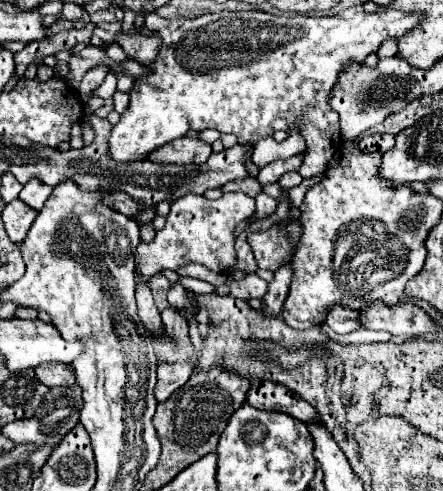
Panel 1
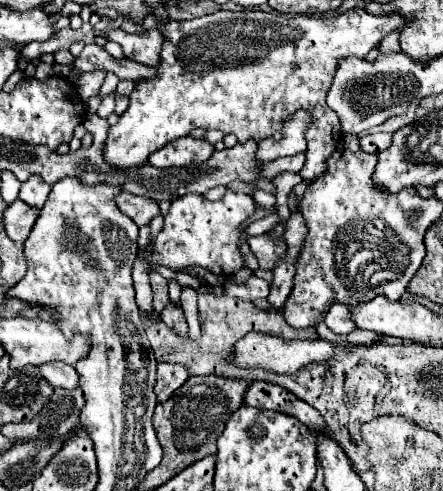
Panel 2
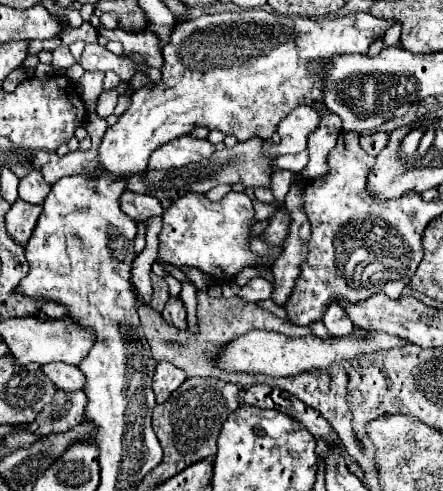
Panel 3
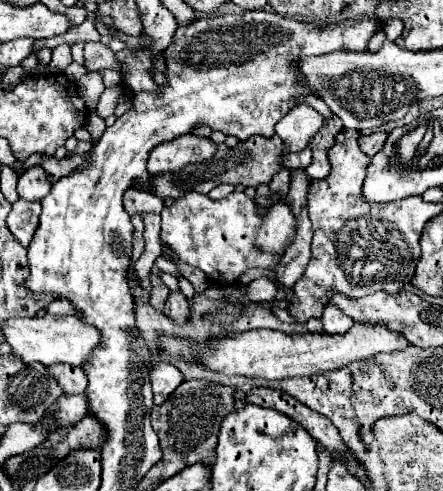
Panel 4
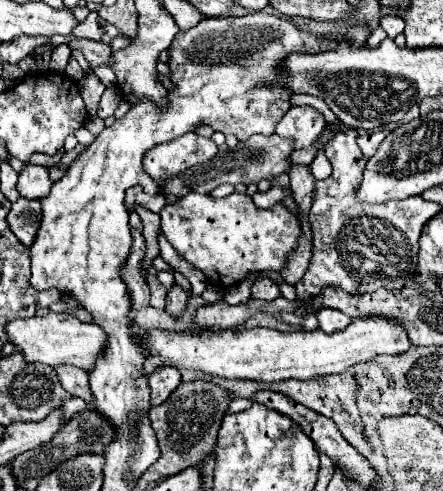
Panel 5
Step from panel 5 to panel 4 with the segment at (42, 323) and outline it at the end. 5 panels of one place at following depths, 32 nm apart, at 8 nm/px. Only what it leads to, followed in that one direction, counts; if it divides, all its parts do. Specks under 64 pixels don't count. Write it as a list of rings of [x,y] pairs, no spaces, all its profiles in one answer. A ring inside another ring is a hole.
[[[32,316],[32,318],[14,318],[2,324],[2,332],[12,346],[12,352],[18,354],[24,364],[42,362],[50,364],[70,364],[70,366],[84,366],[92,350],[100,344],[100,330],[84,324],[76,316]]]

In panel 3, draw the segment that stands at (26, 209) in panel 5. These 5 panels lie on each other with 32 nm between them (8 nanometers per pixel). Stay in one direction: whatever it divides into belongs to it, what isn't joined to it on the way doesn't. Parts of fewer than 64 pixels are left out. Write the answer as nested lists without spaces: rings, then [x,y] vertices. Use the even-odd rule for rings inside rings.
[[[16,200],[10,208],[10,212],[6,214],[6,228],[8,234],[20,244],[28,244],[28,236],[32,236],[34,228],[36,228],[36,220],[40,216],[40,206],[38,204],[28,204],[24,200]]]

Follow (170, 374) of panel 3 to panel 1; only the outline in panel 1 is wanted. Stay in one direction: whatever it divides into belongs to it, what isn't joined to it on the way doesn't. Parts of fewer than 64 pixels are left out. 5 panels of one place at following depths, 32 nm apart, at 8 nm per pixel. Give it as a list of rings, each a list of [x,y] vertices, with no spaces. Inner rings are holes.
[[[192,362],[178,364],[158,364],[158,382],[154,388],[154,396],[158,402],[164,402],[174,390],[178,390],[192,376]]]

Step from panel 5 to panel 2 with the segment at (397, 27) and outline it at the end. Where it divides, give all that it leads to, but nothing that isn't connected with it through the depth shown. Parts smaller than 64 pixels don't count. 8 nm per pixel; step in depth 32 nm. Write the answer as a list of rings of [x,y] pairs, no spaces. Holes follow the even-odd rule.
[[[395,30],[388,34],[380,43],[380,52],[381,53],[399,52],[400,51],[399,36],[400,33],[398,30]]]

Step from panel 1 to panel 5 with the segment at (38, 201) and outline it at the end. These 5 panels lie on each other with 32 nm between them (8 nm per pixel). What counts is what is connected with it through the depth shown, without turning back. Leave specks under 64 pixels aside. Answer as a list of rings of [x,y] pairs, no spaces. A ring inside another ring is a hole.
[[[28,164],[22,172],[20,172],[20,180],[18,180],[18,192],[24,198],[42,198],[50,192],[54,180],[48,176],[48,168],[46,166],[36,166],[36,164]]]

